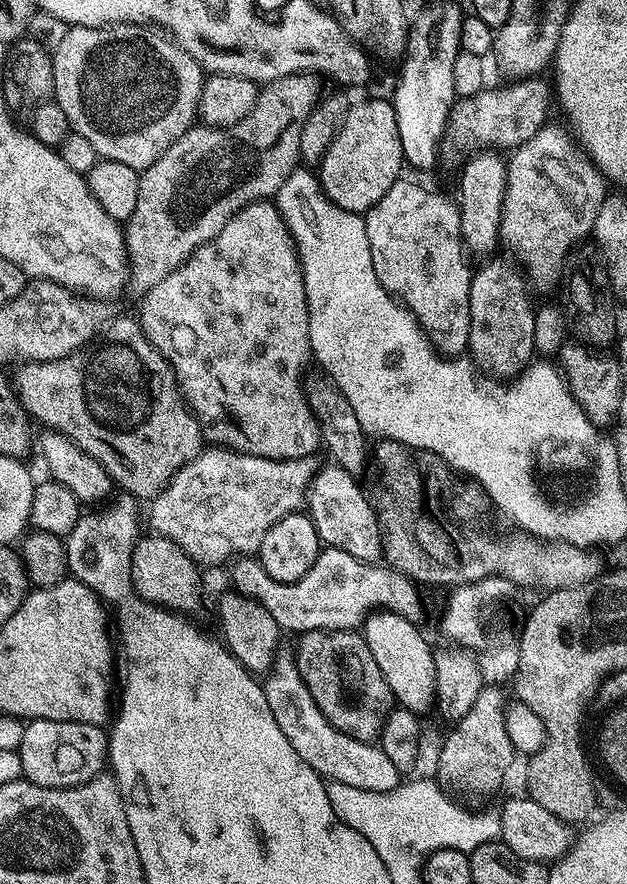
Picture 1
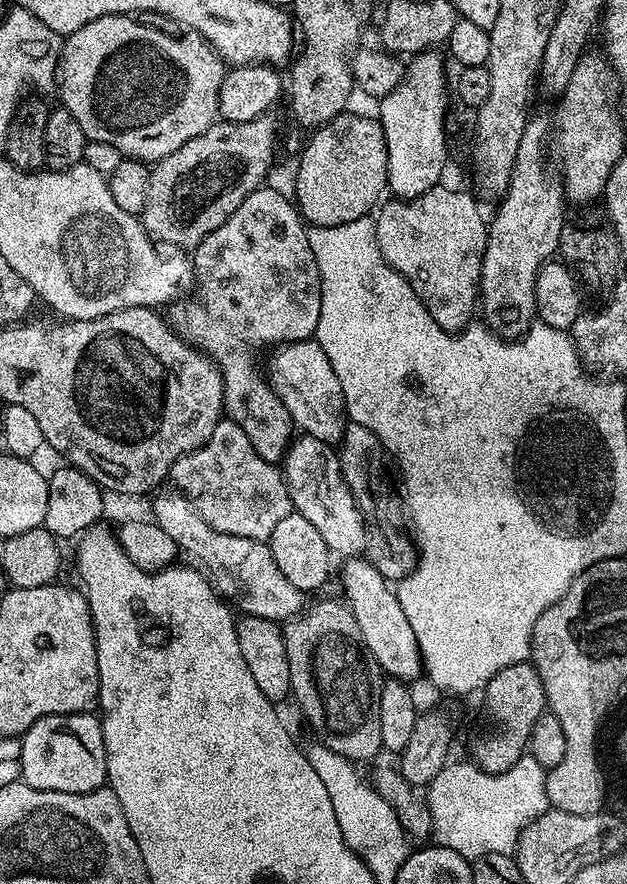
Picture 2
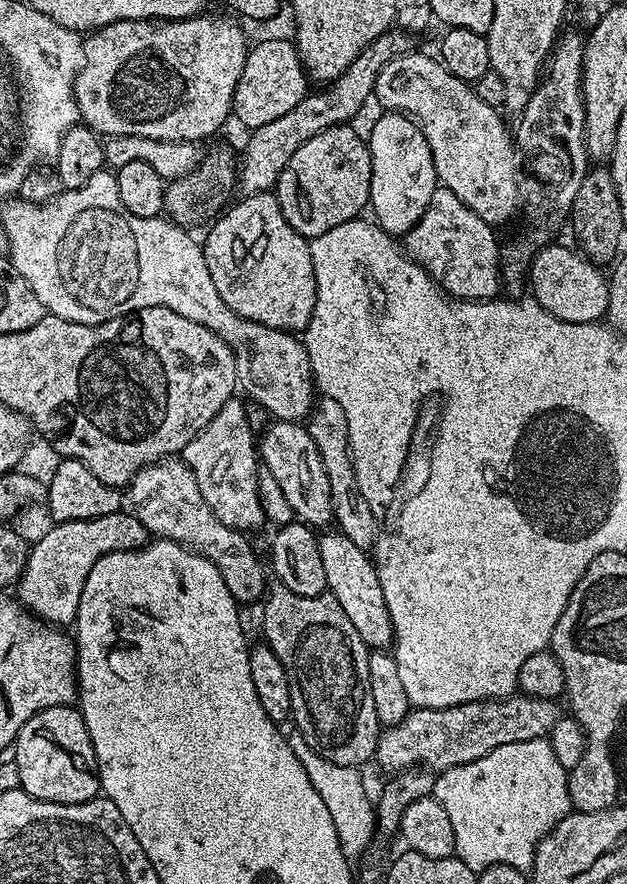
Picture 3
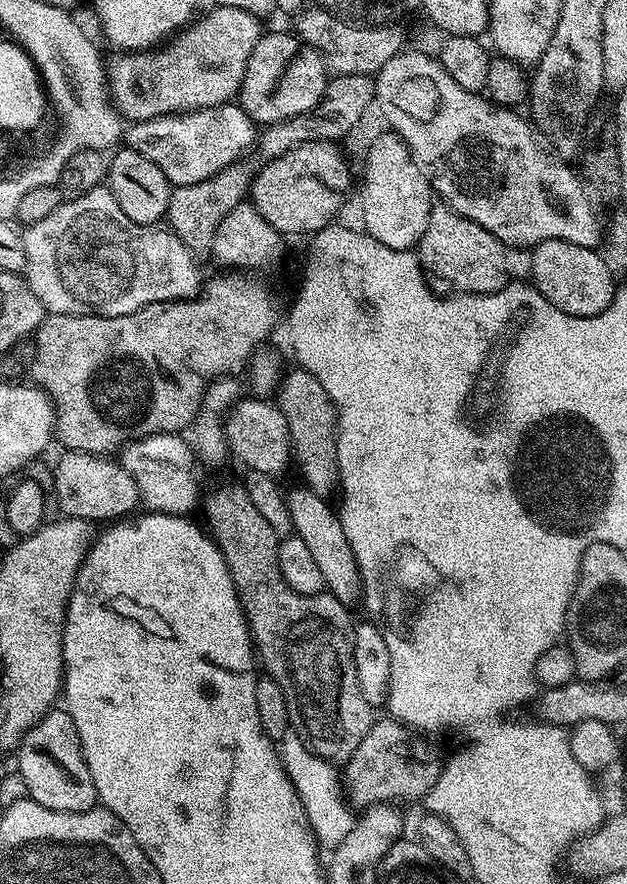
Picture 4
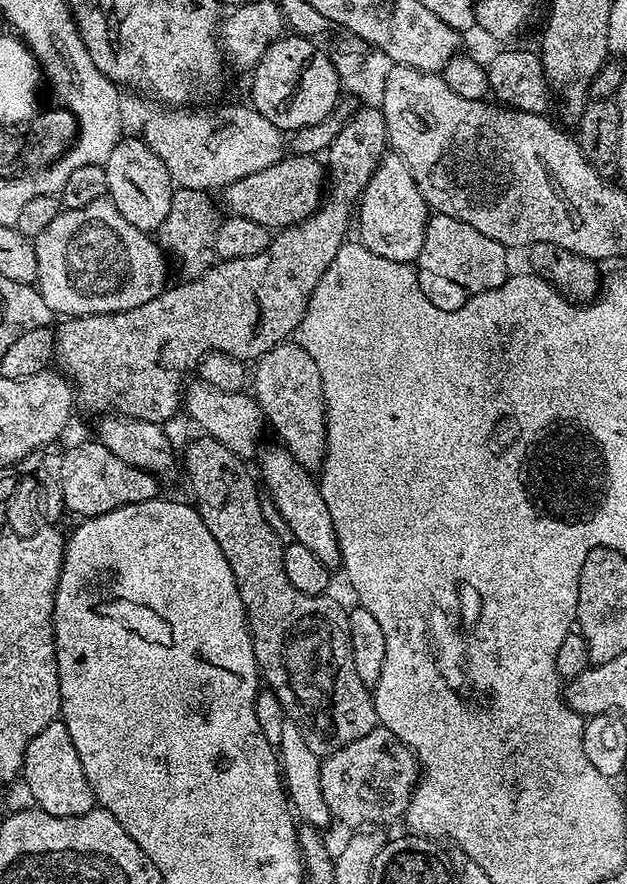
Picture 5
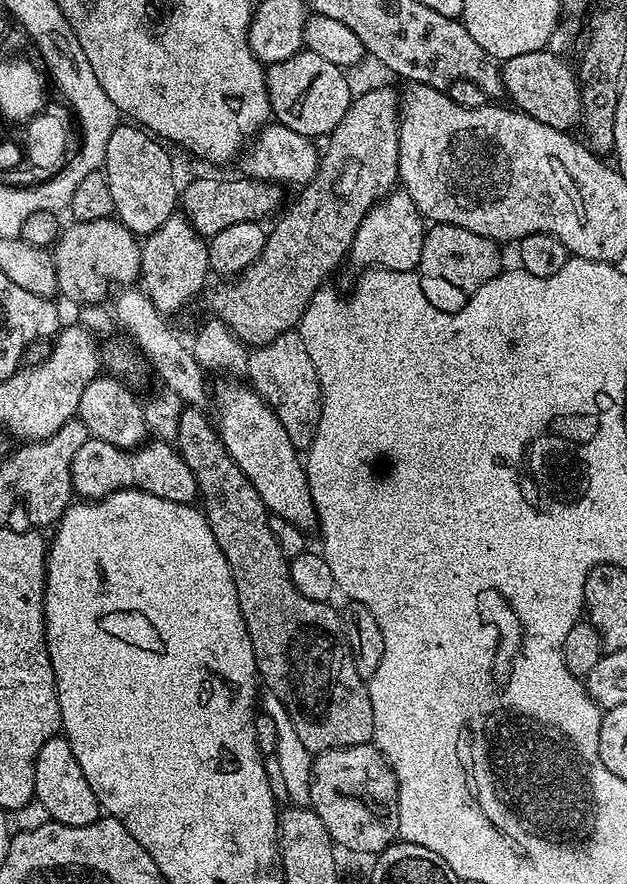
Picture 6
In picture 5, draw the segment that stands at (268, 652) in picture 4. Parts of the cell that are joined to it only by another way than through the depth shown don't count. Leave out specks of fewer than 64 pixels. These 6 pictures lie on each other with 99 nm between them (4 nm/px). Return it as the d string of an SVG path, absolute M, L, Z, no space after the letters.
M200 434L197 437L197 440L189 442L184 460L182 456L182 468L184 464L188 471L188 484L196 495L196 513L200 515L202 522L206 522L206 530L214 534L218 550L226 554L226 562L230 562L242 606L246 610L257 669L263 683L284 707L285 717L301 731L309 750L319 758L331 756L342 750L342 746L350 746L350 742L358 742L358 738L370 734L370 730L378 724L373 693L369 685L358 678L358 670L354 670L348 612L338 601L331 600L331 595L302 594L302 590L294 590L294 586L290 586L290 578L286 578L284 565L285 545L280 544L278 535L262 514L262 494L254 476L252 481L252 476L244 465L247 463L226 450L226 446L222 446L222 442L218 442L213 436Z

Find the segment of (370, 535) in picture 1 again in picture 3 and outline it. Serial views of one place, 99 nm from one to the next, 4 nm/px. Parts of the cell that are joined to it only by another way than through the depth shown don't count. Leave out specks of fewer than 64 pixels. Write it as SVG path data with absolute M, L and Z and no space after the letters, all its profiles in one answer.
M280 418L269 423L262 435L258 440L259 459L282 488L295 515L309 526L331 525L334 513L330 482L326 478L326 466L322 466L322 454L318 454L318 446L314 446L314 438L310 438L307 427L303 423Z

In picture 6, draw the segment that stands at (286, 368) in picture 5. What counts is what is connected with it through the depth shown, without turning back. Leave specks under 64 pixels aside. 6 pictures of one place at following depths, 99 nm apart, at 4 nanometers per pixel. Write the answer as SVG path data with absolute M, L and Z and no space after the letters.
M293 330L282 334L269 344L255 345L248 353L246 380L250 387L272 407L274 414L278 416L278 422L282 422L282 426L286 429L292 445L297 450L307 450L314 442L314 434L318 430L322 414L322 398L314 362L310 362L310 354L306 354L306 346L299 331Z

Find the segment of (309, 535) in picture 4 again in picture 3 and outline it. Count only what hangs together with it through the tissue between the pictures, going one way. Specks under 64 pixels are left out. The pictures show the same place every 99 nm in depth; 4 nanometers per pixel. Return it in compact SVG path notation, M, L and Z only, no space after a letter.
M333 530L319 537L322 550L322 567L326 569L328 592L338 598L338 606L346 610L346 618L358 630L358 638L372 650L388 650L393 647L394 633L392 619L386 610L386 598L382 598L382 586L378 583L378 574L373 557L365 549L354 546L343 532Z

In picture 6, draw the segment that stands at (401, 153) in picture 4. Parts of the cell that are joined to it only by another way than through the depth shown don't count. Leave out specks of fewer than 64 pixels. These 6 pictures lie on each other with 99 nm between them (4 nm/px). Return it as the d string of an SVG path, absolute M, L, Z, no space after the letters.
M393 190L382 200L377 200L358 226L350 260L360 266L389 268L399 272L410 272L419 269L422 258L422 242L426 231L426 221L420 215L414 198L403 190Z

